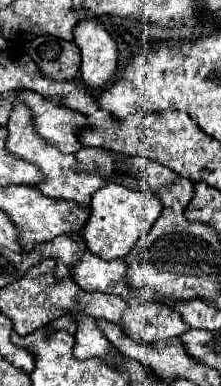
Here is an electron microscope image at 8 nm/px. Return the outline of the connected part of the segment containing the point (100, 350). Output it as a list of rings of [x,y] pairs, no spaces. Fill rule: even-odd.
[[[72,314],[78,318],[78,332],[76,332],[76,346],[74,356],[80,360],[86,358],[102,358],[112,366],[118,366],[118,354],[112,350],[112,344],[106,342],[106,336],[102,336],[100,328],[96,326],[96,320],[86,314]]]

